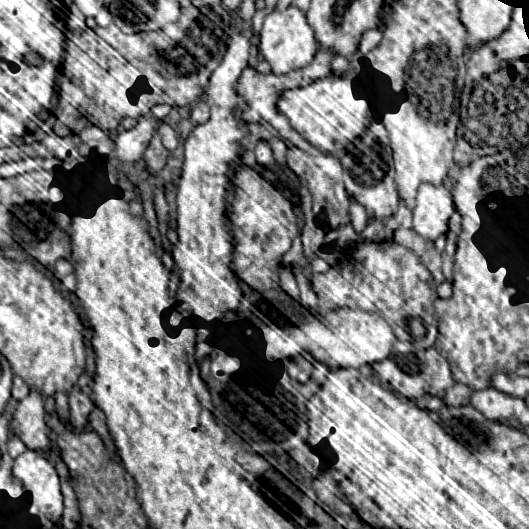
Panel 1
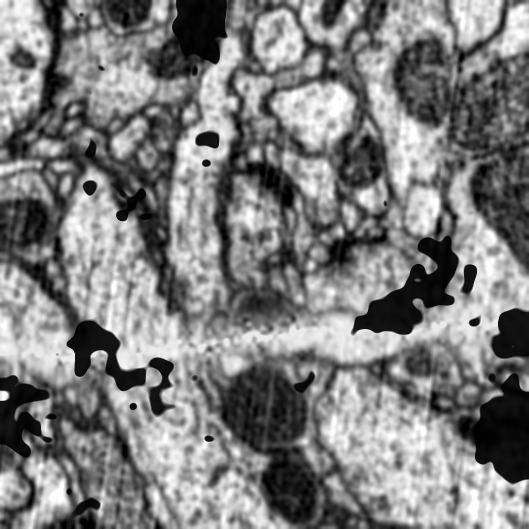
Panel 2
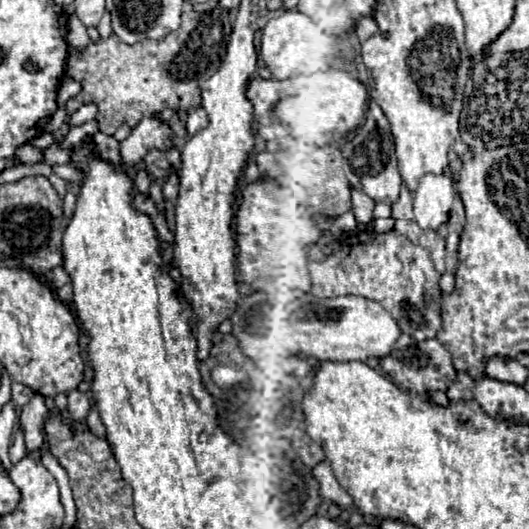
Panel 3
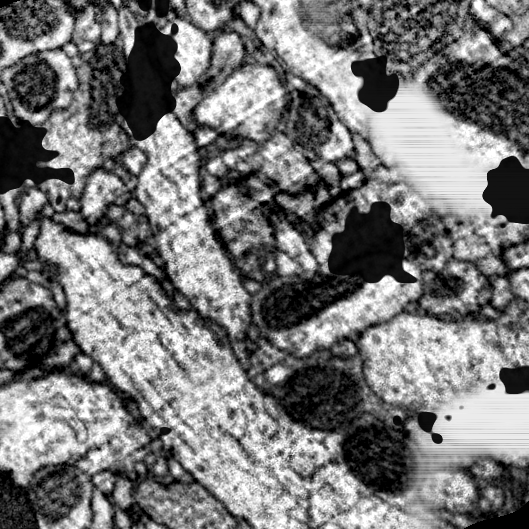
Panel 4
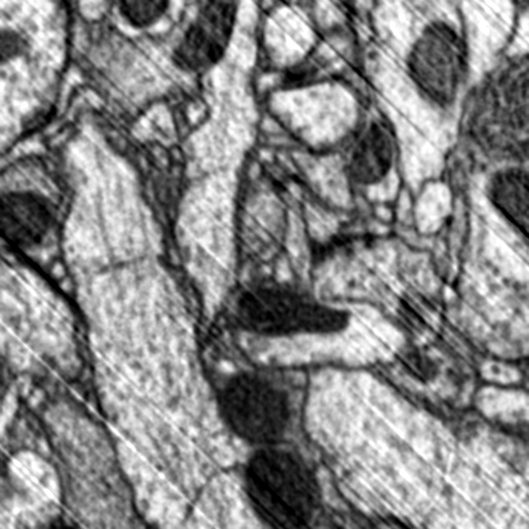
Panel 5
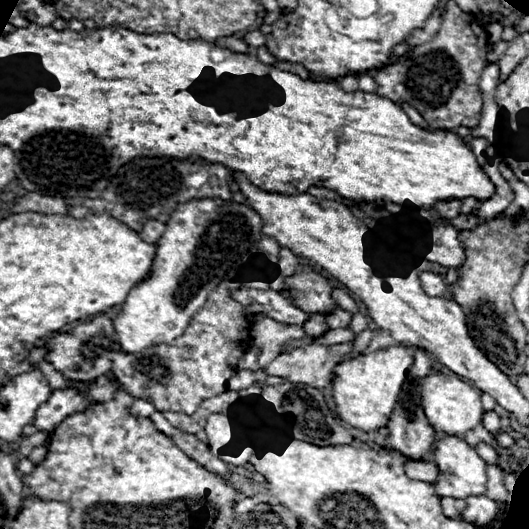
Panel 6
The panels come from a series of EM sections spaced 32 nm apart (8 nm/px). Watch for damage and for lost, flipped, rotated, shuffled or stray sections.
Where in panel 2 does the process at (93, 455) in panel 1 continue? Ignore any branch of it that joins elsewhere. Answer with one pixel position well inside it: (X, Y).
(119, 522)

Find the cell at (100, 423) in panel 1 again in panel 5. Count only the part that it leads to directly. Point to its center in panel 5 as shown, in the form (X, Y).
(92, 406)

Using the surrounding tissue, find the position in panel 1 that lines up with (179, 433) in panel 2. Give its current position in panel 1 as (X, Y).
(170, 434)

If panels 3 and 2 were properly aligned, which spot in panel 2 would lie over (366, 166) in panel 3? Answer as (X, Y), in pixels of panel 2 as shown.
(357, 174)

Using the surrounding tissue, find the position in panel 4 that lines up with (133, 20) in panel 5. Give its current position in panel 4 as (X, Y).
(37, 106)

